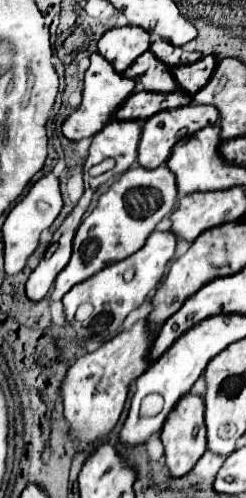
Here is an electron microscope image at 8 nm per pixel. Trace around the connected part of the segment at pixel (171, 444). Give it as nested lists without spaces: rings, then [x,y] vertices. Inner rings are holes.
[[[188,393],[182,397],[182,401],[178,401],[178,405],[174,405],[168,421],[164,421],[162,427],[162,443],[166,449],[166,467],[170,469],[172,477],[182,477],[186,475],[196,461],[204,455],[206,451],[206,427],[204,427],[204,399]]]

